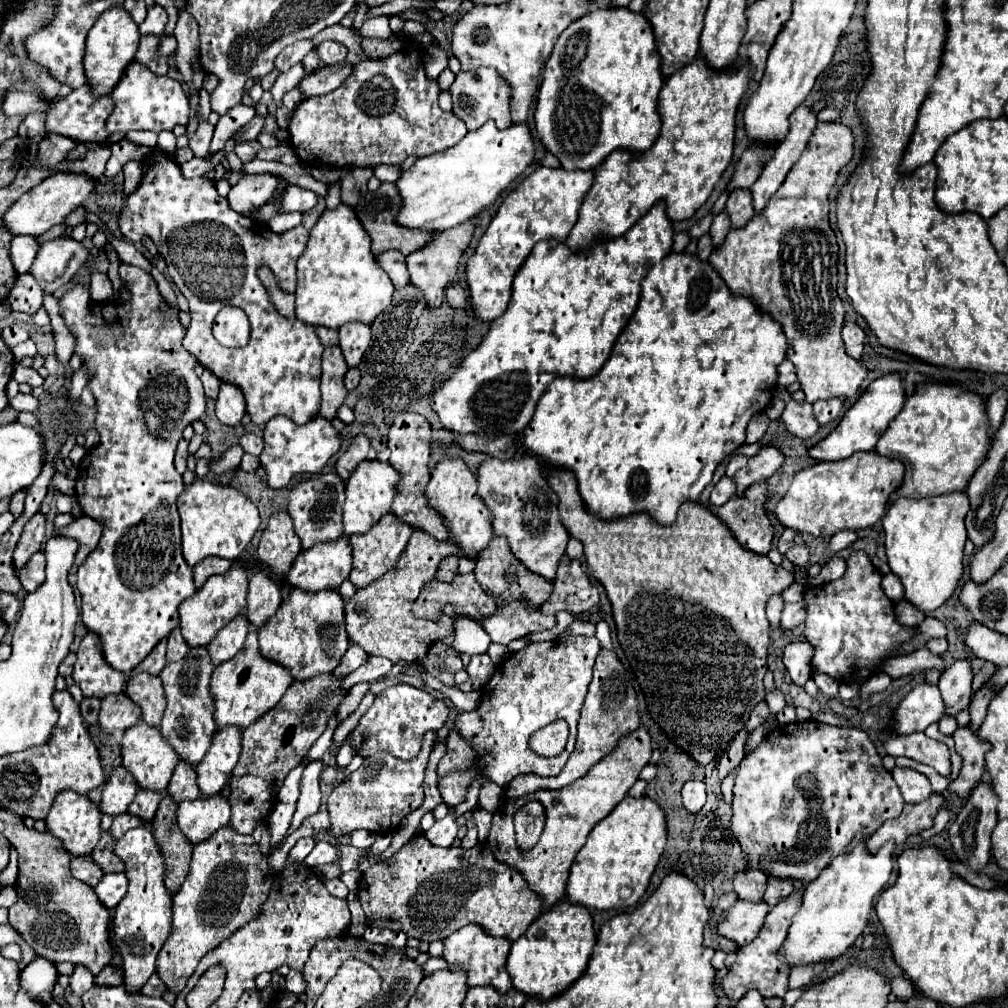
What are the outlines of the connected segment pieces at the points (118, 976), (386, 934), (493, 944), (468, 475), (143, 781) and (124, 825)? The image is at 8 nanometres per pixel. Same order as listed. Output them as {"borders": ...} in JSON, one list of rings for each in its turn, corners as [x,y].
{"borders":[[[[107,966],[99,976],[95,976],[95,984],[103,984],[103,986],[119,986],[119,984],[123,984],[123,968]]],[[[367,926],[362,936],[364,940],[375,944],[383,944],[384,946],[391,946],[394,942],[396,933],[389,929],[375,928]]],[[[467,924],[461,930],[453,932],[449,938],[445,938],[445,950],[443,950],[443,958],[447,962],[455,962],[461,964],[463,970],[467,970],[467,984],[469,986],[495,986],[499,992],[507,992],[513,984],[511,984],[511,976],[505,968],[507,962],[507,954],[509,954],[511,942],[507,938],[497,938],[497,936],[489,936],[485,932],[485,928],[481,928],[479,924]]],[[[461,458],[441,460],[431,472],[431,480],[427,484],[425,494],[429,498],[429,504],[445,516],[445,524],[463,554],[477,556],[493,538],[493,516],[489,516],[489,508],[485,508],[485,502],[481,500],[481,496],[477,496],[475,474],[467,468],[467,464]]],[[[139,720],[133,728],[125,730],[121,750],[123,750],[123,766],[135,776],[135,780],[141,788],[165,790],[169,786],[169,780],[171,780],[173,770],[179,760],[177,760],[177,752],[173,752],[173,748],[169,748],[169,744],[165,744],[165,738],[161,736],[159,726],[149,726],[143,720]]],[[[123,812],[121,816],[117,816],[117,818],[113,820],[111,834],[113,834],[113,838],[121,838],[127,830],[139,828],[139,826],[149,826],[149,822],[147,822],[147,820],[141,820],[139,816],[129,816],[129,812]]]]}

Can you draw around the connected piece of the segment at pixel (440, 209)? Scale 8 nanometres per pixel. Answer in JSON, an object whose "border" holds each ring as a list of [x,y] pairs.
{"border":[[[489,120],[479,130],[467,132],[467,136],[455,146],[419,158],[399,176],[397,188],[403,198],[403,206],[397,222],[407,228],[437,232],[455,228],[491,208],[501,192],[531,166],[533,158],[535,138],[527,122],[499,130],[493,120]]]}

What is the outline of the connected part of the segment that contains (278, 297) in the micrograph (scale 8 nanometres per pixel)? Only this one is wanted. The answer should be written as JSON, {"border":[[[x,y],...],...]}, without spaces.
{"border":[[[261,268],[259,276],[269,290],[270,300],[275,304],[275,308],[279,310],[279,314],[285,316],[285,318],[295,318],[295,296],[289,296],[285,292],[281,292],[277,281],[274,276],[271,276],[271,272],[267,268]]]}

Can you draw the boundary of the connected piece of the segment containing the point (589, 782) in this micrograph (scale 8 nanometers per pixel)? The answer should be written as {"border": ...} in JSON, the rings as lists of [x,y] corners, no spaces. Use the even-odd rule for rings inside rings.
{"border":[[[637,728],[629,734],[625,734],[623,740],[619,742],[617,750],[613,750],[609,756],[601,758],[585,776],[581,776],[581,780],[575,780],[573,784],[569,784],[557,792],[537,790],[537,792],[531,792],[517,800],[509,800],[505,796],[503,804],[493,814],[487,844],[493,848],[493,854],[497,860],[507,862],[509,866],[523,872],[531,890],[537,892],[539,896],[543,896],[543,900],[545,900],[543,910],[551,908],[565,896],[567,876],[569,876],[569,868],[575,860],[575,854],[585,844],[587,834],[593,830],[593,826],[599,820],[603,820],[627,796],[631,786],[639,778],[639,772],[649,762],[651,752],[653,752],[651,734],[645,728]],[[525,800],[539,800],[547,812],[543,834],[541,834],[539,842],[535,844],[535,848],[531,848],[529,852],[521,852],[517,848],[515,830],[513,830],[513,814],[525,804]]]}

